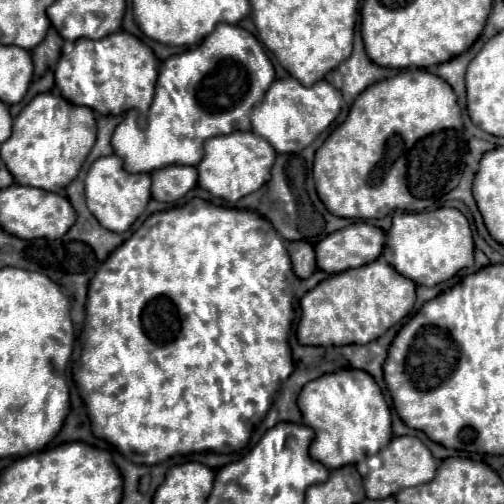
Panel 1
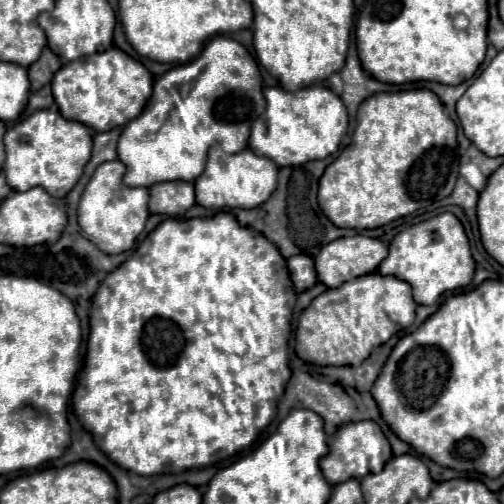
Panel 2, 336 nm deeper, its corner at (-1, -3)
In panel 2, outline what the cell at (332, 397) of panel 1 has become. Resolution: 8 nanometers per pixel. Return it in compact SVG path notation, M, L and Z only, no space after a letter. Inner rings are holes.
M364 420L364 422L352 422L342 426L330 440L330 452L320 460L320 468L326 476L326 480L334 486L340 482L346 482L350 478L356 478L362 482L364 476L368 474L380 474L384 466L390 462L392 452L386 436L382 434L380 426L376 422ZM384 452L384 456L382 456Z

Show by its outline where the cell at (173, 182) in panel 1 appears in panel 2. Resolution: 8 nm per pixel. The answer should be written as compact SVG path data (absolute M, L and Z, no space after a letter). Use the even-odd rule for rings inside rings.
M160 182L148 190L150 214L170 214L182 218L194 206L194 186L190 182Z

